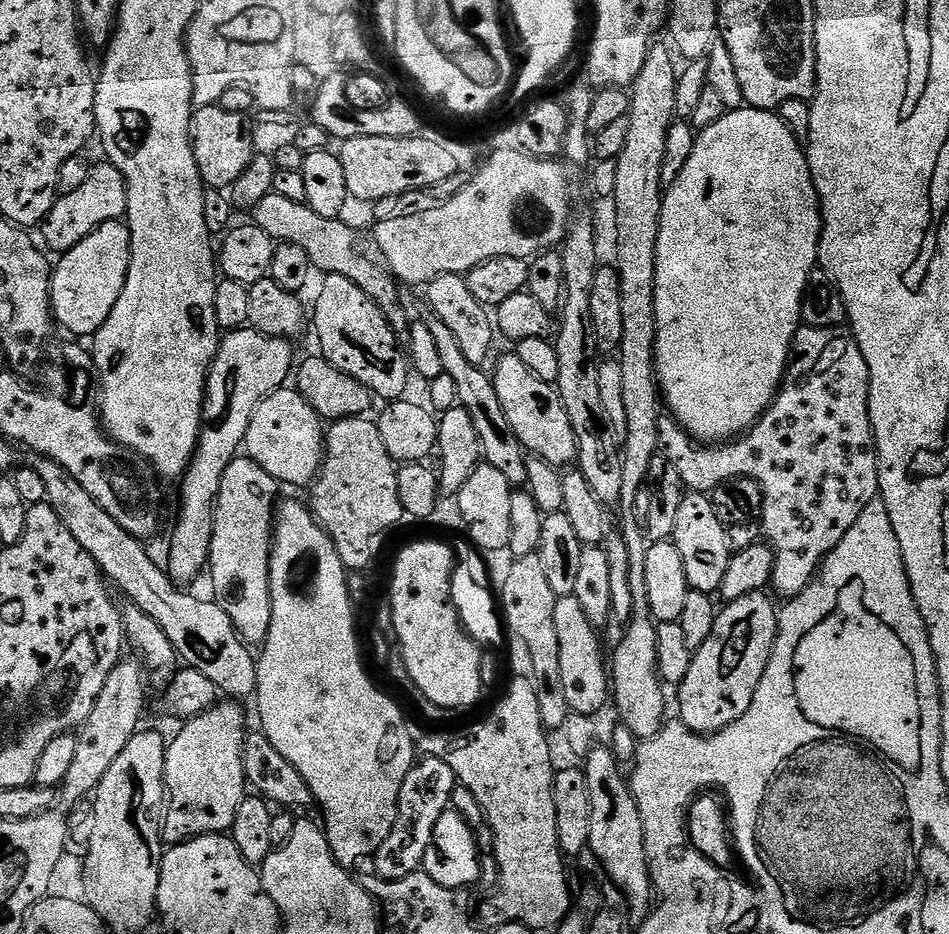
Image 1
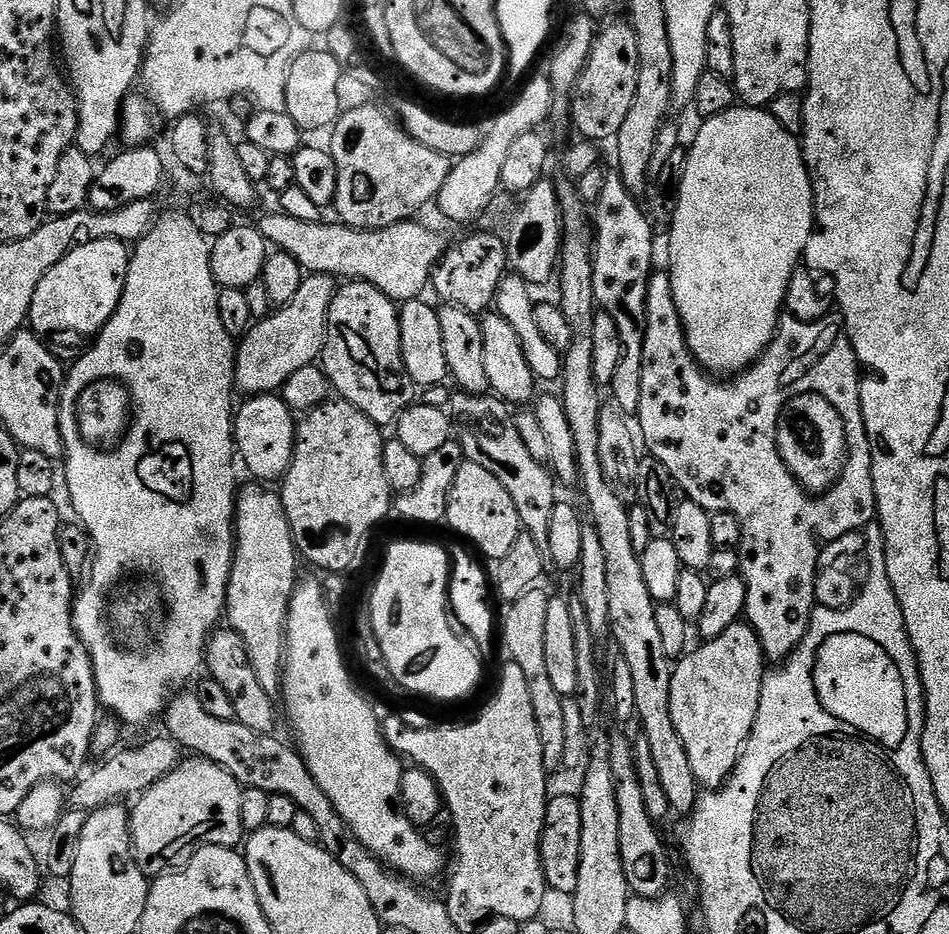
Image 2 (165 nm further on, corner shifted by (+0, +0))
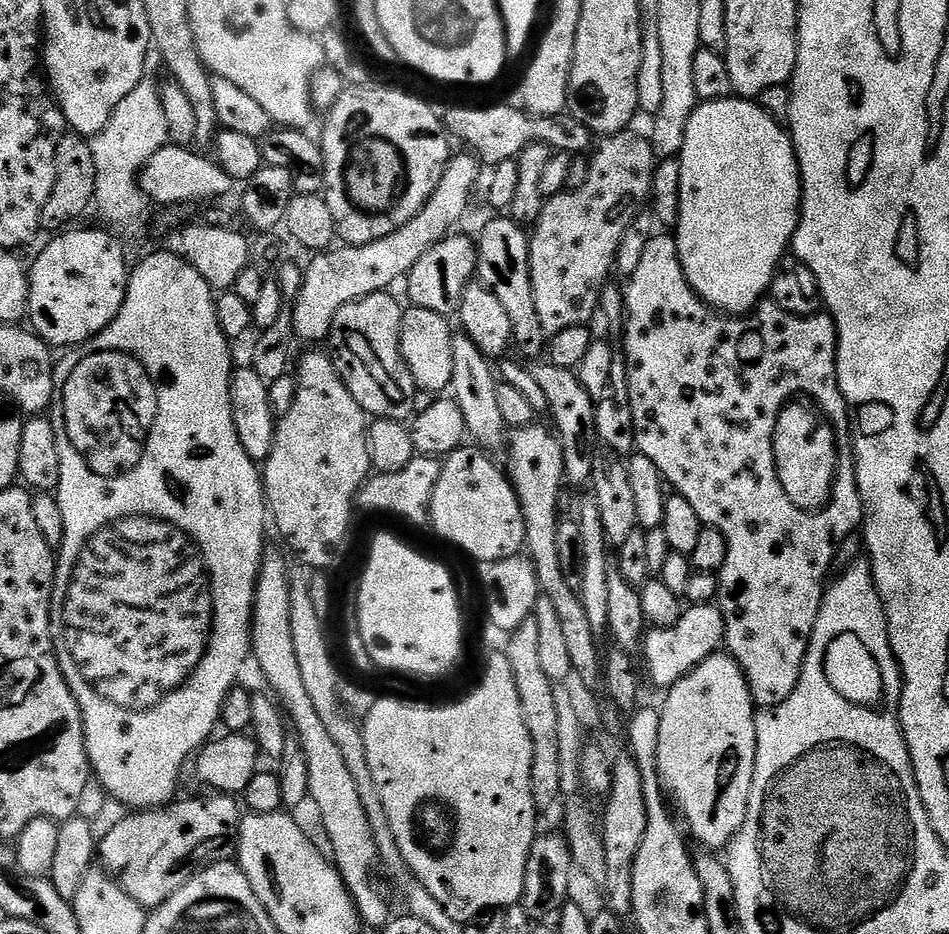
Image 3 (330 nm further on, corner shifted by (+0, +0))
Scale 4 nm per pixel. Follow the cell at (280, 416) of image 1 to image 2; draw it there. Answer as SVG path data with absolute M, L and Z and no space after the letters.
M276 394L248 396L245 404L234 412L234 447L239 463L253 476L253 481L279 481L288 473L292 455L296 449L297 417L286 406L283 398Z

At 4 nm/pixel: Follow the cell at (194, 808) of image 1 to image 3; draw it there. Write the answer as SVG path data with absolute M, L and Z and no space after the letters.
M208 794L205 800L180 798L155 810L136 810L118 821L108 836L99 837L98 860L134 902L151 910L194 875L193 869L180 868L183 864L191 860L223 864L237 855L241 819L241 805L223 794Z

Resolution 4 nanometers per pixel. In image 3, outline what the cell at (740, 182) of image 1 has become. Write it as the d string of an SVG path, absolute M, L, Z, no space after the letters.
M751 99L705 100L697 103L690 122L686 122L686 138L682 142L678 159L680 162L680 217L674 225L674 235L682 270L690 286L709 308L729 316L749 315L752 309L769 295L774 274L780 268L780 261L789 255L790 245L800 221L800 167L792 145L792 137L782 127L781 121L775 120L770 113L760 107L759 103Z

